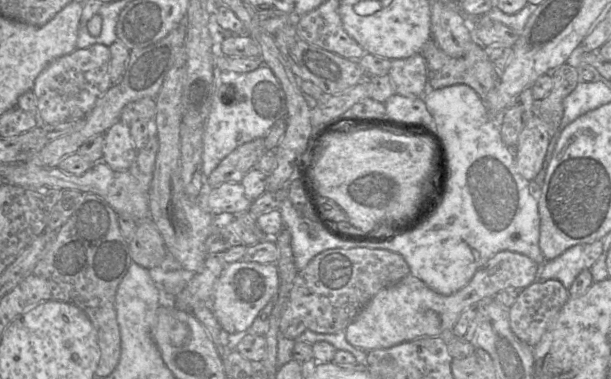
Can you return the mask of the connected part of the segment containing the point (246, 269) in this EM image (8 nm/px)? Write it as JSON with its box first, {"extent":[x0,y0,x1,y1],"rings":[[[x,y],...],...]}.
{"extent":[211,261,279,334],"rings":[[[235,261],[224,266],[215,284],[211,309],[222,326],[229,334],[247,331],[258,313],[277,294],[279,274],[275,263],[258,263]]]}

